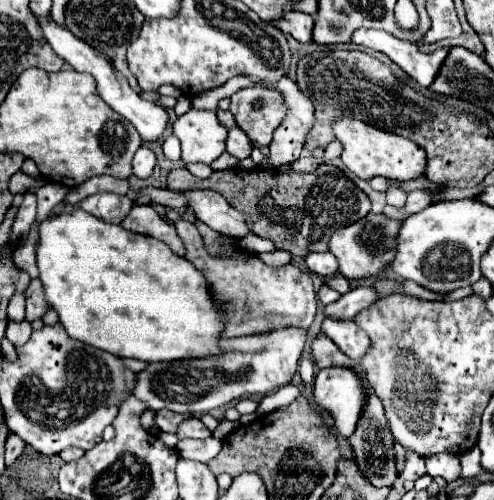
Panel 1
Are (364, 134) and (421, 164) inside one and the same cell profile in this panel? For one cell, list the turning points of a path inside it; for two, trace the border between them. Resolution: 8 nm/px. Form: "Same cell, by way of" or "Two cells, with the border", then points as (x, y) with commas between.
Same cell, by way of (394, 148)

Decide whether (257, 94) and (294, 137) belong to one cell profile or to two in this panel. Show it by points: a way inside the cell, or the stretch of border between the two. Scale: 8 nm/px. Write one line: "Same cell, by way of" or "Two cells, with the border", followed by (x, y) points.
Two cells, with the border (264, 83), (266, 87), (273, 87), (281, 92), (285, 104), (288, 106), (286, 120), (277, 128), (269, 146)

